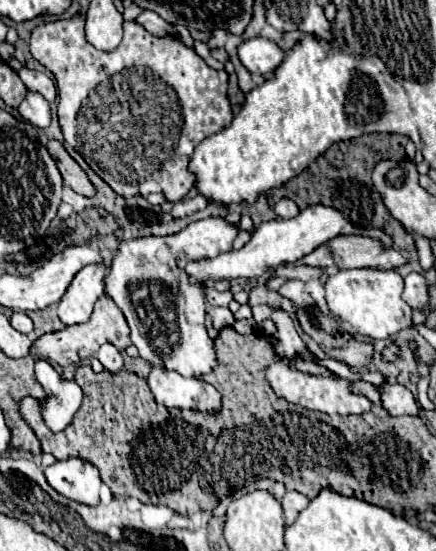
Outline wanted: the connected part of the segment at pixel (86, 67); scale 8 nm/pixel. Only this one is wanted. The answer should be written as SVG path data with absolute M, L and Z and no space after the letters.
M85 17L59 19L35 27L31 55L57 79L59 123L67 145L121 197L163 193L169 203L181 201L193 187L195 175L187 169L193 149L205 137L219 133L233 121L227 99L227 73L211 69L193 49L175 37L153 37L135 21L125 21L125 35L113 53L97 51L85 39Z

